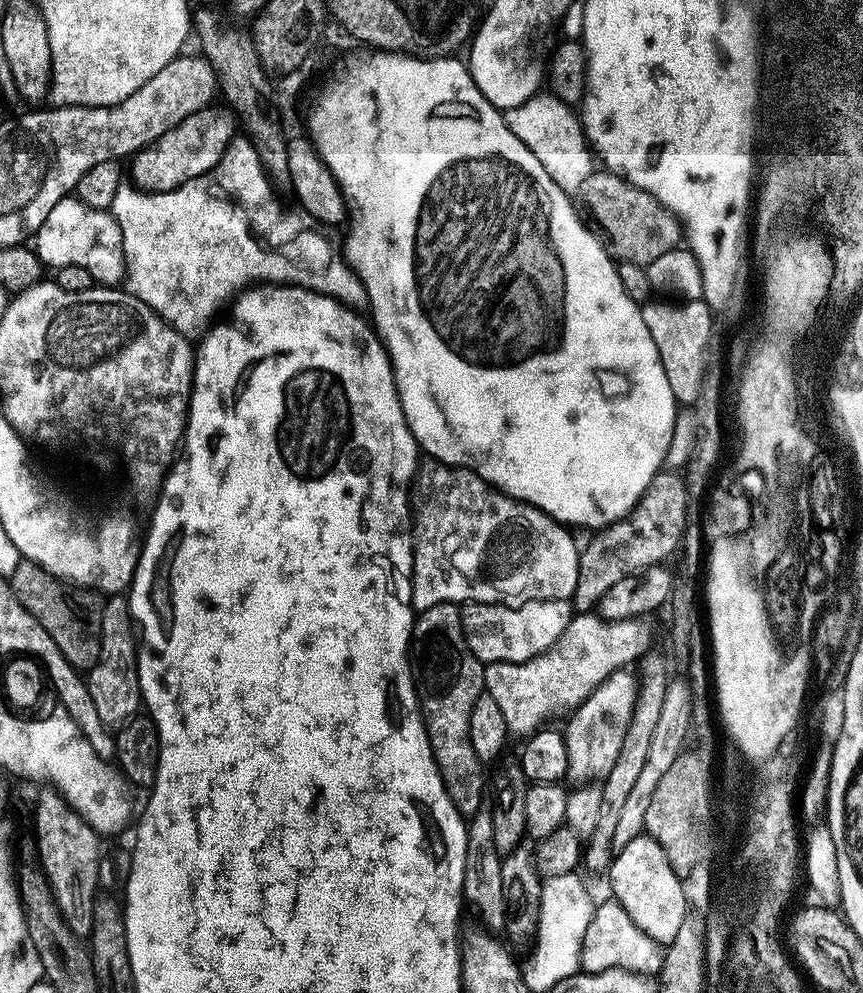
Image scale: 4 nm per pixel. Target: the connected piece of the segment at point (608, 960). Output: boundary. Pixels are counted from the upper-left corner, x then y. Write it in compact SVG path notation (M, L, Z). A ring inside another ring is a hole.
M608 898L605 904L596 904L596 913L586 926L586 938L582 938L580 968L585 972L606 972L611 968L621 968L635 972L639 976L655 977L662 967L662 948L649 938L626 914L626 910L615 899Z

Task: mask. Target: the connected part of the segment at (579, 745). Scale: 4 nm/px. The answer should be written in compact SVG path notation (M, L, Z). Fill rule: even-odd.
M621 670L610 674L604 681L597 684L596 689L583 700L571 713L568 728L563 729L566 750L568 751L567 783L572 786L592 786L603 781L610 774L614 761L618 759L618 750L622 750L622 738L626 738L626 726L630 726L630 714L634 712L636 701L637 677L631 676L631 671Z

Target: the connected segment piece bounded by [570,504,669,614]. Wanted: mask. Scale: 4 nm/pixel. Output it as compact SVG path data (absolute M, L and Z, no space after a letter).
M633 505L631 512L622 520L615 520L607 524L605 528L599 529L596 536L588 545L579 549L580 565L578 566L578 582L574 586L574 594L571 605L577 613L588 614L599 605L600 596L614 586L614 582L622 582L622 578L636 576L645 572L648 568L657 567L661 562L667 561L669 556L664 553L664 508L639 508Z

